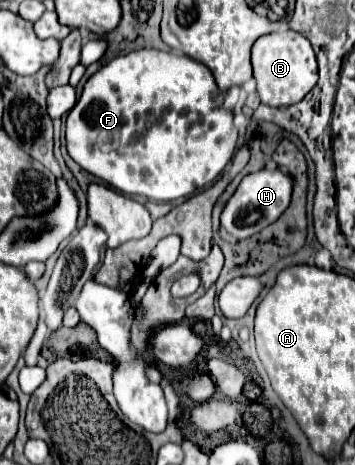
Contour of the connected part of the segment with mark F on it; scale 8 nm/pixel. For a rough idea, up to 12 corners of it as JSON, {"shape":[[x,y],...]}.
{"shape":[[131,51],[85,83],[67,151],[125,195],[217,181],[239,131],[203,63]]}

